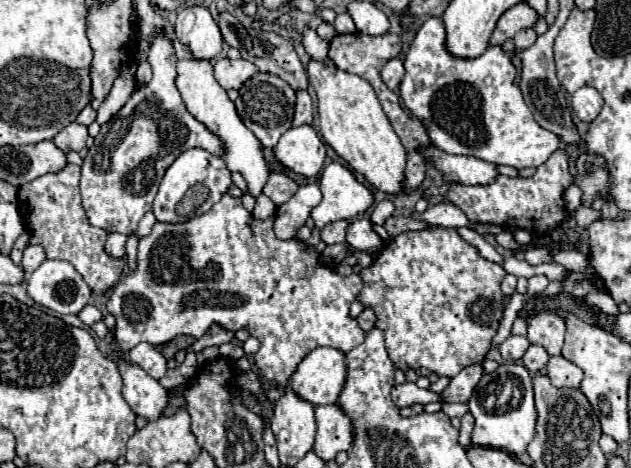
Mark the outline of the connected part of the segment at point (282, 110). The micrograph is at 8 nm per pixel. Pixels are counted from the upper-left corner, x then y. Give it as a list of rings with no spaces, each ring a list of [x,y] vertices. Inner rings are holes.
[[[256,73],[252,75],[240,89],[240,97],[234,101],[236,111],[242,123],[258,137],[264,147],[274,147],[280,135],[292,127],[294,105],[296,105],[296,91],[278,75],[272,73]]]

